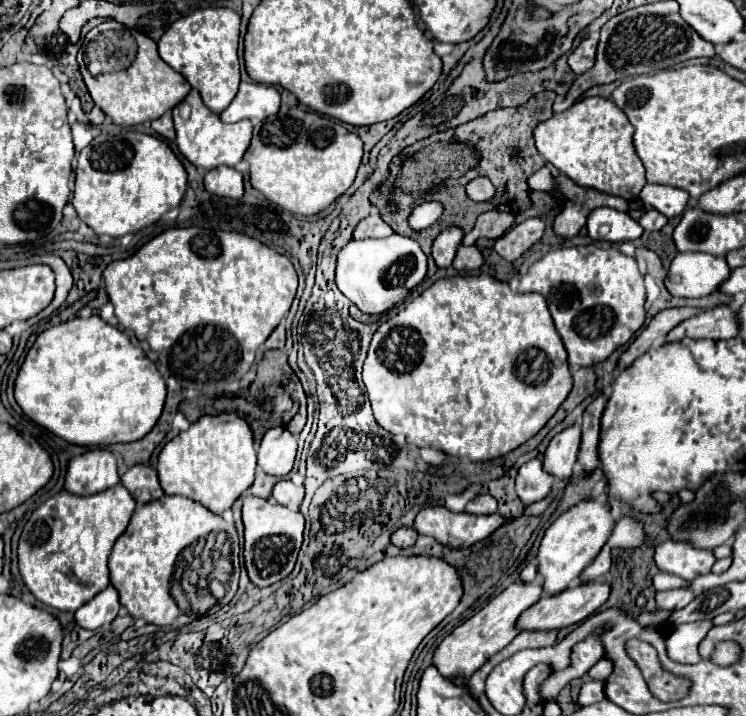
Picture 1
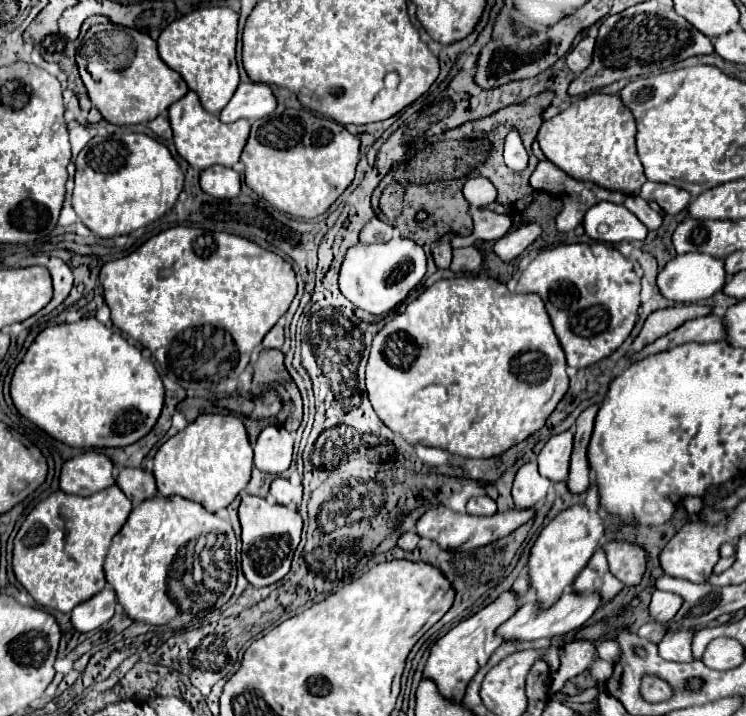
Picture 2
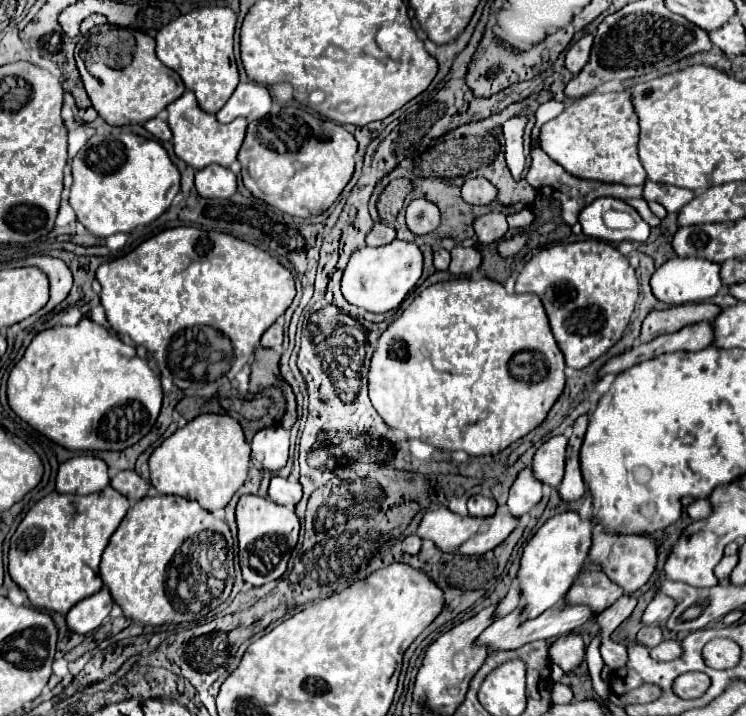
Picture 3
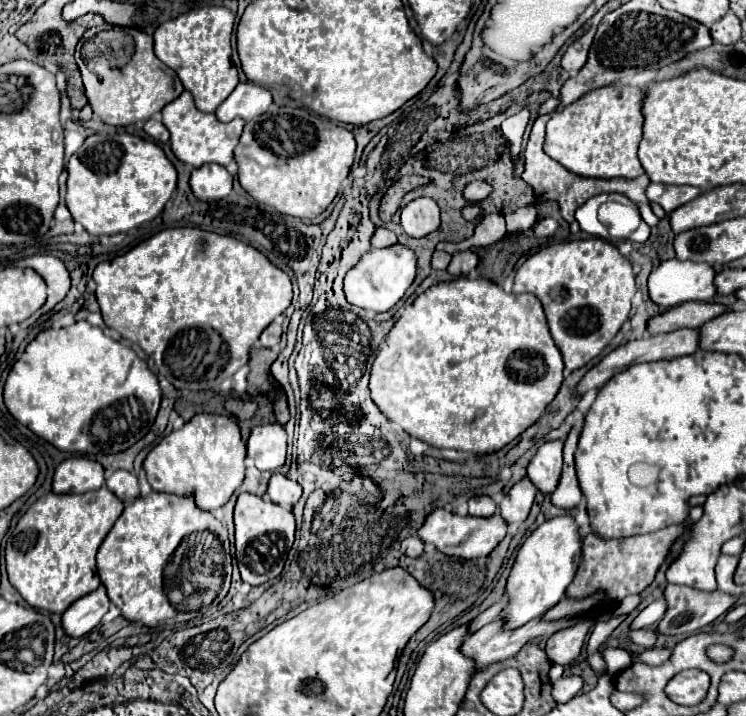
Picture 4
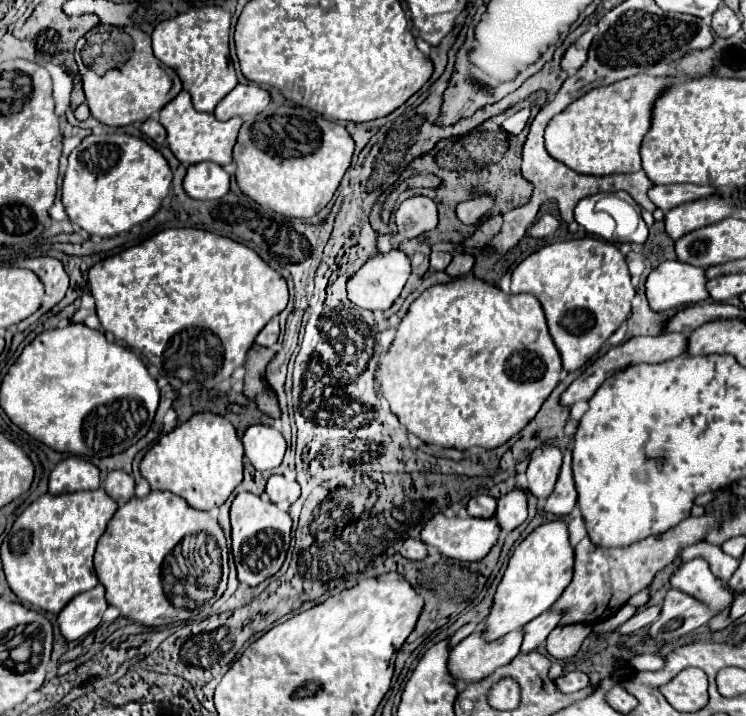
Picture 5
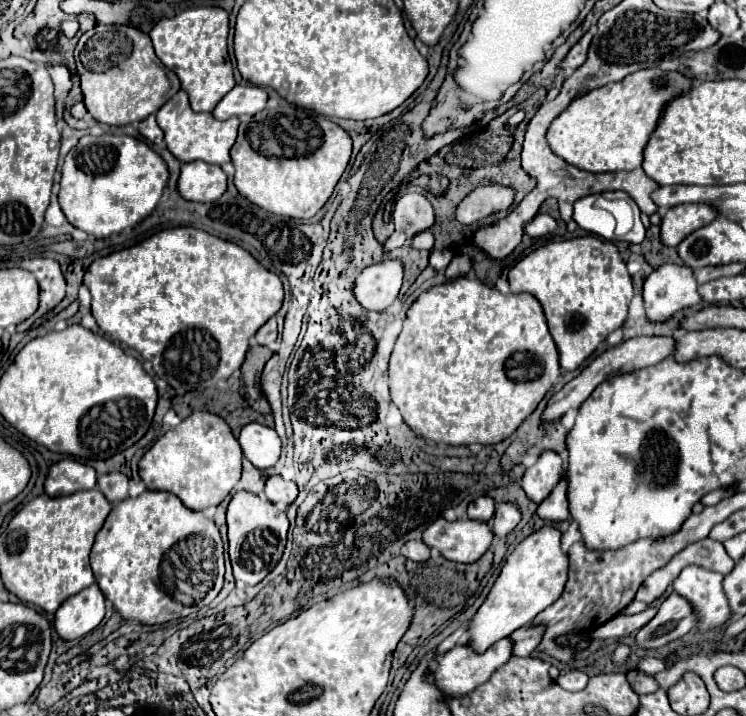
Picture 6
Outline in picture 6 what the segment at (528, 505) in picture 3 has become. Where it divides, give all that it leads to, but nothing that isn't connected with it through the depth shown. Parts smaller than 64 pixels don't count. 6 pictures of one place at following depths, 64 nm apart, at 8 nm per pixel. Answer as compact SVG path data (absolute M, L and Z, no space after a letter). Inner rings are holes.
M502 502L496 508L496 512L488 524L492 526L492 532L496 534L496 538L504 538L506 534L510 534L518 526L520 520L522 520L522 512L520 512L518 504Z

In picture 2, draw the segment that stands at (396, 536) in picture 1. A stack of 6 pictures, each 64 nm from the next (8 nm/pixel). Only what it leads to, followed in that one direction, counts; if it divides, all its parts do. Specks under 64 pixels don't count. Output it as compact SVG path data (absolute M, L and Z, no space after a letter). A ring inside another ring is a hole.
M404 532L404 534L398 538L398 546L400 546L402 550L414 550L416 544L418 544L418 540L420 540L420 536L418 536L416 532Z

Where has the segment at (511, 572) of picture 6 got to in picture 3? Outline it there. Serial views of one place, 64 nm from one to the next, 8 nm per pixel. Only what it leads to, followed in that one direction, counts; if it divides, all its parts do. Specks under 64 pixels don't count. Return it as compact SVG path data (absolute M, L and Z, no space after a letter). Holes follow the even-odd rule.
M566 510L562 514L552 516L526 544L522 554L522 564L518 570L520 588L526 598L524 602L524 614L530 618L540 616L544 610L552 608L556 602L560 602L566 592L570 590L574 576L580 574L586 558L588 548L592 546L592 518L582 518L574 510Z

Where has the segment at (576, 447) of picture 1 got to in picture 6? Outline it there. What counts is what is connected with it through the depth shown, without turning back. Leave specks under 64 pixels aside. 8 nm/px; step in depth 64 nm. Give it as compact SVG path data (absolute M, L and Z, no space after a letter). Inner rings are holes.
M546 450L540 454L534 466L526 468L522 478L522 488L532 502L540 504L558 484L560 474L562 474L562 458L556 452Z

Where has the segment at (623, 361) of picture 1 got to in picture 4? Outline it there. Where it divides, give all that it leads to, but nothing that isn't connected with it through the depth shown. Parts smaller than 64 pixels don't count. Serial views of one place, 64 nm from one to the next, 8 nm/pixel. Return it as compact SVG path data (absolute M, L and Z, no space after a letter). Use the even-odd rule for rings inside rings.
M714 302L680 304L676 308L670 308L658 316L650 318L646 324L646 332L650 336L654 336L654 334L662 334L662 332L674 332L680 328L698 328L724 312L726 312L726 306L714 304Z

